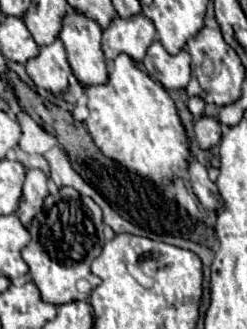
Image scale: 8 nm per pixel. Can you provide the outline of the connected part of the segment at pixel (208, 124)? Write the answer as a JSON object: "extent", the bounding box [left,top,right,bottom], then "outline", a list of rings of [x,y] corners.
{"extent":[195,117,221,149],"outline":[[[199,117],[195,123],[195,139],[201,149],[211,149],[221,141],[221,123],[215,117]]]}

